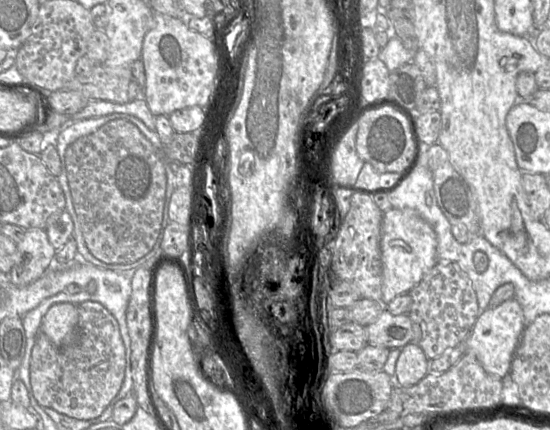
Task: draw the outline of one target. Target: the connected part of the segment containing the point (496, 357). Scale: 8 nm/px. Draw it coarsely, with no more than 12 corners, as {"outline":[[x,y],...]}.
{"outline":[[515,298],[481,310],[464,340],[486,372],[510,372],[524,329]]}

